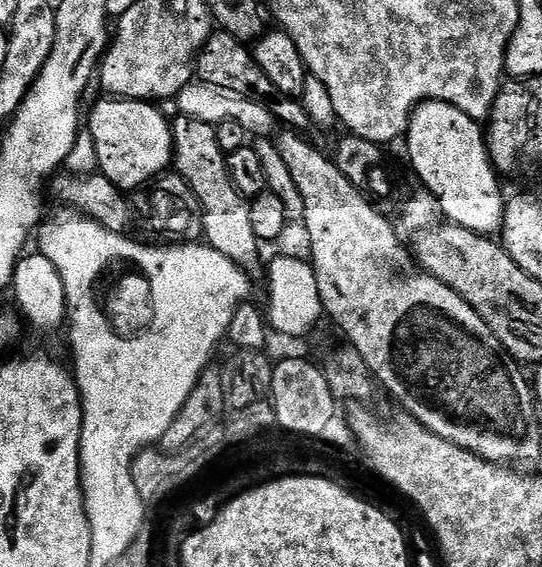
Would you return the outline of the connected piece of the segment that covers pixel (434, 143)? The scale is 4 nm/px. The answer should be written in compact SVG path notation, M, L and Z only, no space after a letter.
M424 101L412 111L412 118L408 120L408 161L421 181L423 188L433 193L440 204L440 212L453 225L460 225L471 233L492 235L503 226L504 206L506 197L500 194L500 181L492 160L488 157L486 133L481 122L475 121L470 115L458 111L450 103L441 101Z

